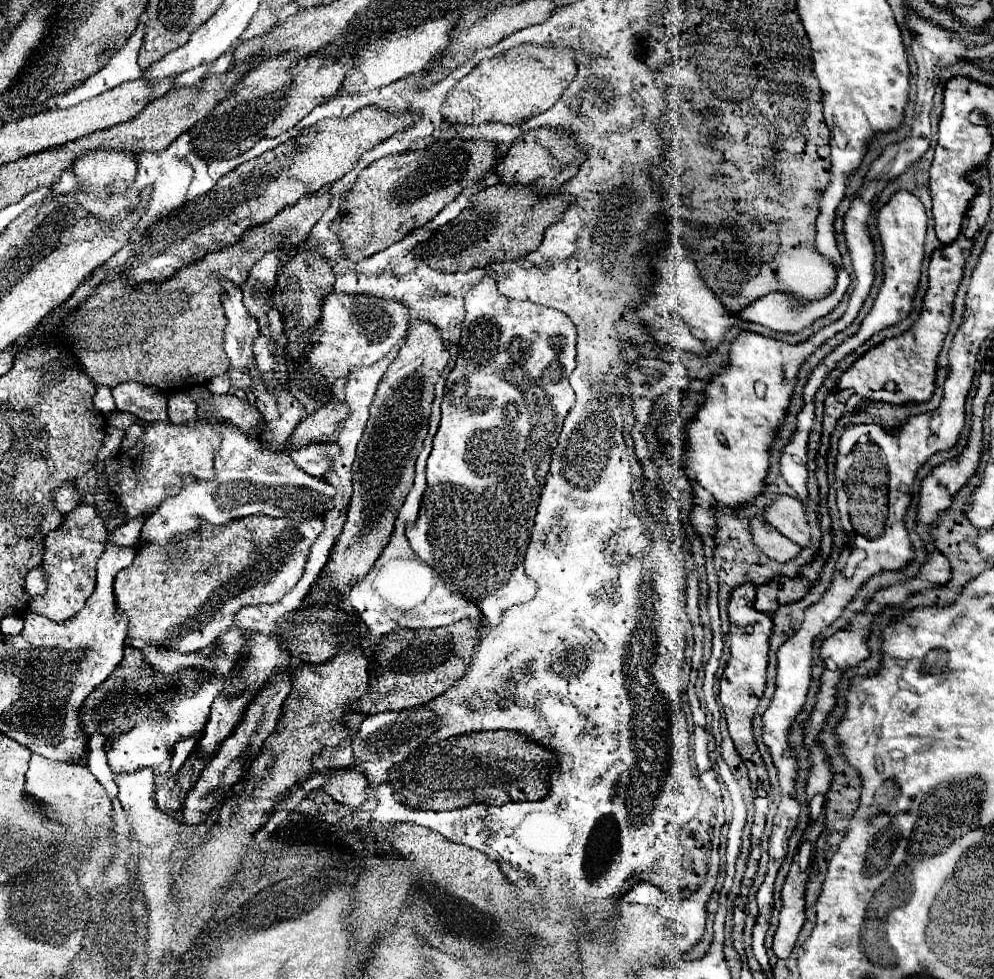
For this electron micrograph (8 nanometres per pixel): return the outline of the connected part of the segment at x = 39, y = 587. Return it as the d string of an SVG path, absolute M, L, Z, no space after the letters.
M42 567L30 571L28 579L26 579L26 591L30 597L36 597L36 595L42 595L46 589L46 583L44 583L44 573L42 573Z

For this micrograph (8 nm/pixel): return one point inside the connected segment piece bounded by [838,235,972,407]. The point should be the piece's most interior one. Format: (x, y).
(909, 360)

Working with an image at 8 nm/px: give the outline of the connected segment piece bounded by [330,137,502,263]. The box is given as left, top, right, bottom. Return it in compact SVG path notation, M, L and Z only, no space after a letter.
M452 139L450 143L444 145L434 145L430 149L420 149L420 151L408 151L396 157L384 157L370 167L366 167L356 183L350 187L348 193L342 195L340 199L340 217L334 221L330 227L336 231L340 245L342 245L342 255L344 259L358 263L376 251L382 251L390 247L392 243L400 241L414 229L422 227L430 219L434 219L462 189L470 187L478 179L484 177L486 171L494 171L494 165L498 163L500 149L496 149L488 141L464 141L464 139Z

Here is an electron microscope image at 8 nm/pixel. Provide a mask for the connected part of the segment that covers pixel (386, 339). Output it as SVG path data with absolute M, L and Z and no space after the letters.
M332 293L324 303L320 325L312 331L314 341L308 353L308 365L316 375L326 377L328 383L334 385L334 381L346 377L352 367L372 365L382 359L406 333L406 321L408 309L396 301Z

